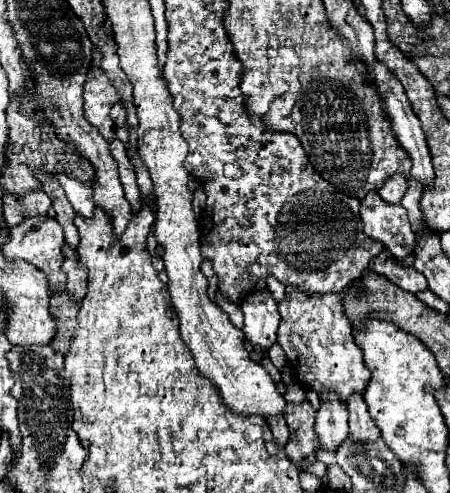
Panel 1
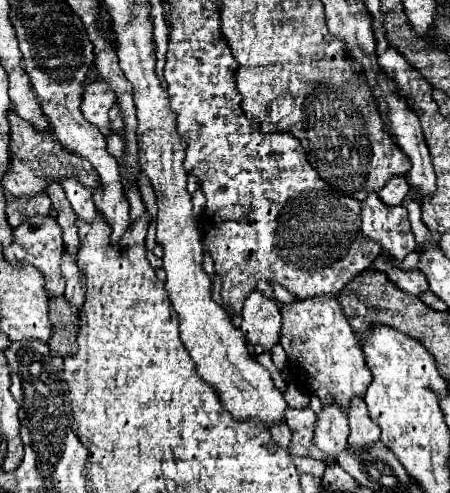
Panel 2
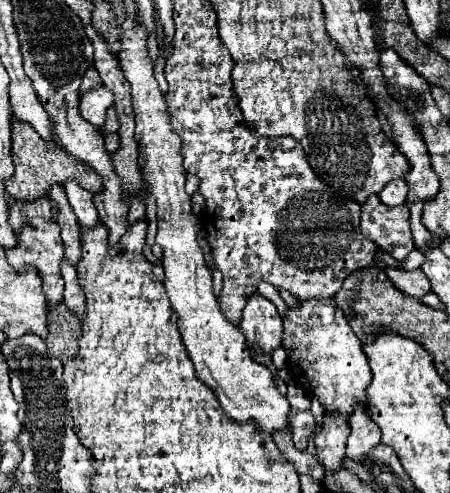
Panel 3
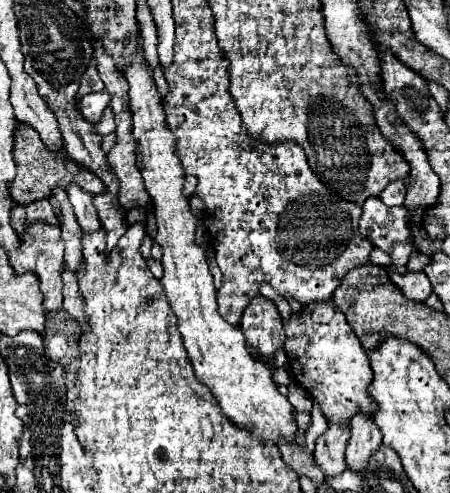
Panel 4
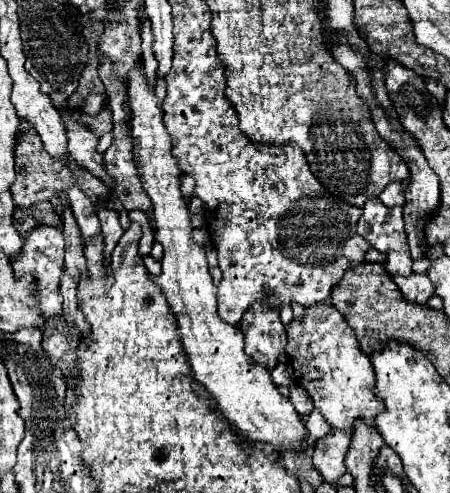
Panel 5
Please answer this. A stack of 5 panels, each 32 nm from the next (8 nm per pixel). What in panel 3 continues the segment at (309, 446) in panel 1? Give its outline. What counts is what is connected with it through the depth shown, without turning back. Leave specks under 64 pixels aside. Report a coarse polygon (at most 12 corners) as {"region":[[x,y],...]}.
{"region":[[292,410],[292,440],[306,450],[314,430],[310,410]]}

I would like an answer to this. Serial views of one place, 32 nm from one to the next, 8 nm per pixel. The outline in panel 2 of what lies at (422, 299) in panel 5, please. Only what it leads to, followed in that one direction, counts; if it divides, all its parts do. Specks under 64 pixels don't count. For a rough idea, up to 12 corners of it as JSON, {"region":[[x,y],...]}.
{"region":[[386,252],[372,268],[384,272],[400,290],[420,296],[428,280],[420,270],[392,266]]}

